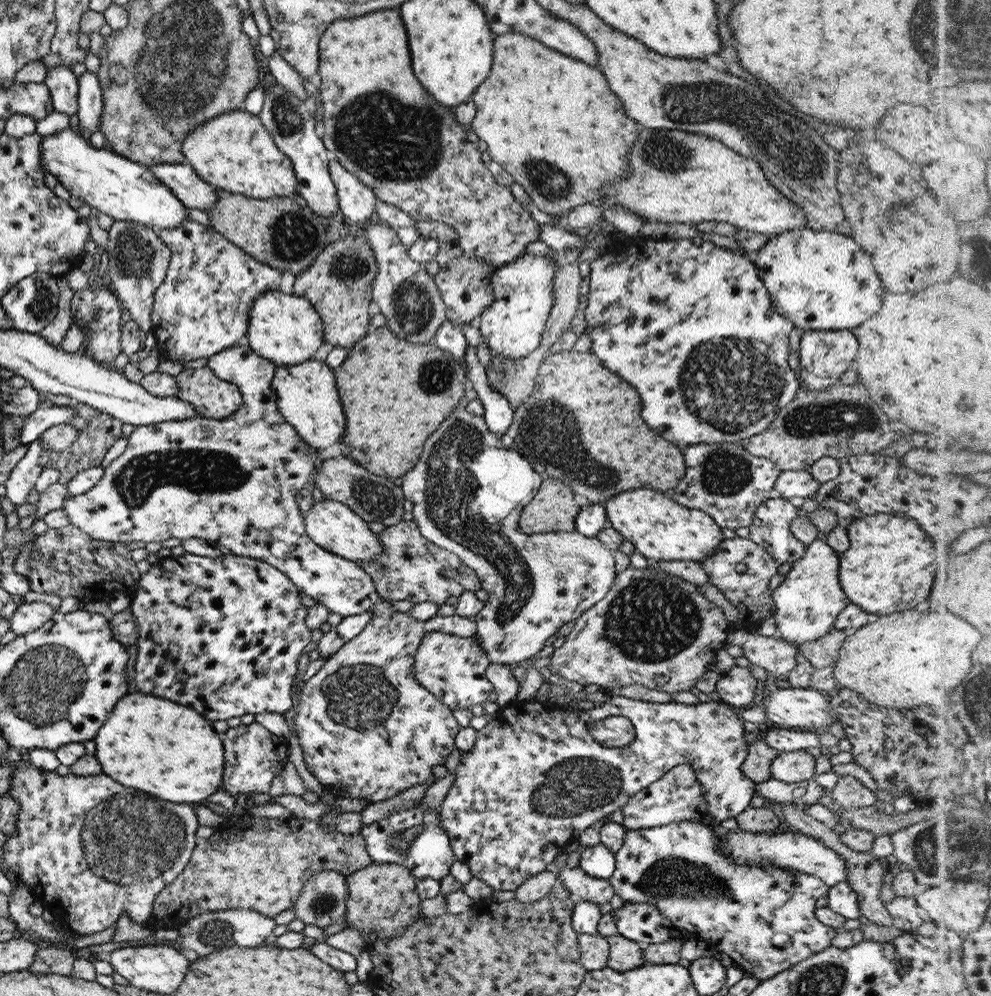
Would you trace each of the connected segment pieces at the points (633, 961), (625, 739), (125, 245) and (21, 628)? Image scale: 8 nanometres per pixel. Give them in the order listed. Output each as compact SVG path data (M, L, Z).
M619 934L608 936L605 939L608 942L607 967L625 972L645 964L640 944Z
M608 716L597 722L592 720L586 727L587 734L597 748L620 748L631 743L634 738L631 723L622 716Z
M113 221L106 233L108 239L104 252L108 262L104 284L111 289L121 308L129 312L130 318L144 334L150 330L153 293L166 275L170 250L152 228L133 221Z
M23 602L23 604L17 605L15 613L9 618L9 631L17 636L33 632L47 622L53 612L55 611L49 604Z

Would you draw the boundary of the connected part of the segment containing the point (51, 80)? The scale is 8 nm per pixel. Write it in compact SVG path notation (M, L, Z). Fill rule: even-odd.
M67 66L47 69L42 83L48 88L53 111L68 116L76 113L77 81Z

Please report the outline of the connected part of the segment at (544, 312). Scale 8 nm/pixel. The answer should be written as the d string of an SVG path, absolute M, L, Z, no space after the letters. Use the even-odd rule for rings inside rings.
M525 253L490 274L492 301L477 318L480 336L489 350L502 357L523 358L540 343L546 320L554 303L553 277L557 265L543 256Z

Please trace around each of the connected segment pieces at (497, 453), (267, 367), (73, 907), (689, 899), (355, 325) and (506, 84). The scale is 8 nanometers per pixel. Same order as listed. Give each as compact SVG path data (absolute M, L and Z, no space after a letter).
M464 400L460 406L441 422L441 428L437 428L429 440L425 440L419 460L401 476L399 488L404 500L413 505L412 519L428 544L457 556L463 565L473 570L479 582L477 588L487 592L486 602L472 620L476 624L475 638L490 663L528 663L561 626L575 621L603 599L617 571L614 558L597 537L589 538L575 530L559 532L557 540L525 536L518 529L520 510L535 496L543 475L528 461L517 458L514 450L505 448L500 437L488 431L482 416L469 414L464 409Z
M242 341L241 344L237 346L226 348L224 351L209 357L206 361L206 367L209 368L210 372L219 380L230 382L239 389L241 393L241 407L233 412L233 414L222 419L210 419L201 416L198 418L198 416L195 415L193 418L185 420L166 420L161 421L159 424L134 427L129 437L126 438L127 444L123 452L108 464L108 467L102 473L102 477L97 481L97 484L94 484L93 488L87 490L87 492L83 492L83 494L77 496L66 495L66 497L63 498L63 504L60 508L63 510L63 514L68 516L69 522L73 526L76 526L79 530L82 530L95 540L127 543L161 542L162 540L169 540L169 538L179 538L182 540L199 538L201 540L206 540L208 544L213 547L223 546L223 548L227 548L227 550L230 550L231 553L237 556L246 556L247 558L253 558L270 564L273 568L276 568L291 580L297 587L299 593L301 592L301 594L309 596L313 601L317 601L317 603L324 606L329 613L338 614L345 618L367 612L367 610L371 608L371 605L379 600L379 596L376 594L370 576L357 563L345 560L340 556L335 556L332 552L327 552L324 548L317 546L305 532L304 518L299 512L295 495L297 491L309 484L307 482L307 480L309 480L309 474L311 474L311 470L317 465L316 452L297 436L295 429L285 422L285 419L277 410L274 394L270 387L276 366L268 360L261 358L261 356L257 356L257 353L249 348L247 342Z
M27 764L19 765L18 767L14 767L14 769L7 793L18 802L17 805L21 805L21 808L15 821L14 832L4 834L7 840L2 848L3 864L9 870L13 870L13 874L20 878L22 884L30 888L34 900L37 900L43 909L49 909L49 912L54 917L53 920L58 921L61 926L67 928L69 931L83 933L84 935L95 934L95 932L101 932L101 930L106 931L105 928L113 924L121 912L127 912L129 920L135 922L135 924L148 924L155 895L180 874L185 864L188 863L192 850L197 843L195 830L197 830L198 824L195 807L199 805L207 806L211 802L223 806L227 813L231 813L234 807L234 798L229 796L220 785L213 794L210 794L206 799L198 803L171 804L171 802L159 800L159 798L155 798L151 794L123 788L121 784L115 784L113 780L109 780L109 776L105 776L105 774L75 776L70 773L60 776L55 772L39 771Z
M682 820L626 830L621 846L614 852L614 868L608 882L621 900L655 905L677 929L727 954L749 977L770 979L808 956L825 950L836 935L835 929L821 924L812 913L816 909L815 900L829 890L822 880L780 866L735 864L718 848L718 836L714 836L708 822Z
M354 231L349 235L340 238L334 242L327 243L315 260L309 264L309 268L304 272L295 276L292 293L295 296L306 298L315 309L315 312L320 316L323 325L323 342L331 344L331 346L353 346L362 336L369 332L370 317L369 317L369 302L371 301L371 283L376 275L375 258L373 258L372 250L368 243L365 242L363 236L355 234Z
M506 32L505 34L494 34L492 37L492 65L491 72L485 78L485 82L475 89L472 94L472 102L475 105L475 115L467 128L469 128L469 135L475 141L483 141L487 145L486 152L489 153L491 161L501 164L503 170L513 177L514 182L517 183L529 199L532 201L541 212L545 214L554 214L560 216L563 212L569 212L572 208L581 206L582 204L597 204L599 197L599 189L603 185L609 185L611 180L618 180L624 178L628 174L629 160L627 160L627 153L631 149L631 144L639 135L640 126L632 122L625 114L624 108L620 100L610 92L607 81L601 71L597 67L585 64L580 60L565 56L560 52L551 50L543 46L540 42L529 38L518 32Z

